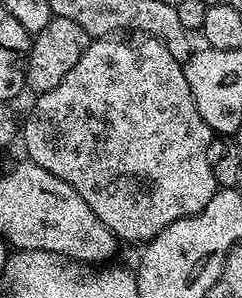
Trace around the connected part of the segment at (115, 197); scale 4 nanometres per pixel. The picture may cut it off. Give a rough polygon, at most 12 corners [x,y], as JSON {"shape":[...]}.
{"shape":[[92,38],[26,158],[124,244],[215,196],[165,44]]}

